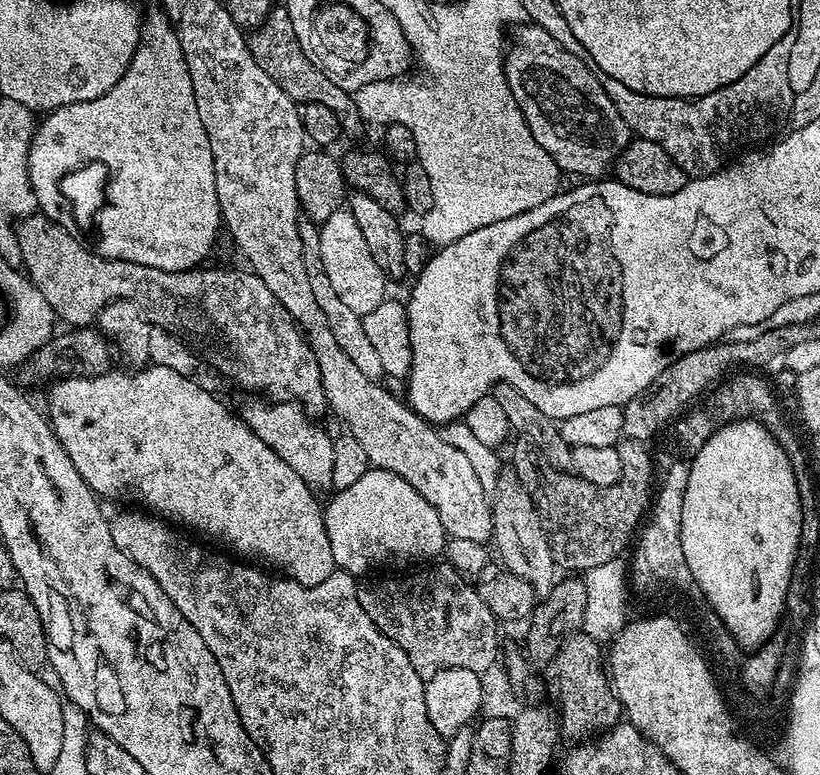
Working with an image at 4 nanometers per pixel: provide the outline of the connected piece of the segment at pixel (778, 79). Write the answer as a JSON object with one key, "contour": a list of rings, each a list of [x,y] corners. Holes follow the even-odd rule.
{"contour":[[[787,41],[776,44],[740,84],[720,92],[720,96],[712,96],[712,100],[704,100],[704,124],[712,124],[712,128],[704,128],[704,124],[696,124],[696,116],[700,116],[700,104],[676,104],[676,100],[648,100],[648,96],[636,96],[636,92],[628,92],[628,88],[620,88],[620,84],[612,84],[608,80],[606,94],[618,106],[622,118],[641,140],[658,142],[678,166],[688,164],[688,168],[696,168],[696,164],[708,164],[715,172],[720,171],[716,164],[716,156],[720,156],[720,148],[728,152],[732,144],[740,148],[740,120],[744,120],[744,141],[752,136],[752,146],[760,146],[771,141],[780,127],[789,123],[793,93],[790,90],[790,78],[786,78],[786,58],[790,58],[790,46]],[[724,120],[732,124],[732,128],[724,128]]]}

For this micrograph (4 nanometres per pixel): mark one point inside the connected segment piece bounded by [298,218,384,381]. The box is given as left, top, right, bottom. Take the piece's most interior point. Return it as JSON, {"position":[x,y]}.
{"position":[348,328]}

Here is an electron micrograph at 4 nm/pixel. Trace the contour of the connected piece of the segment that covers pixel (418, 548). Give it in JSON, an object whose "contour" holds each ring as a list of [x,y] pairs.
{"contour":[[[370,470],[354,486],[346,486],[346,490],[336,492],[333,497],[329,504],[323,505],[322,511],[330,538],[330,554],[334,554],[339,571],[364,574],[360,572],[367,568],[392,568],[396,560],[412,564],[443,553],[446,533],[442,522],[438,522],[438,510],[428,508],[426,498],[398,478],[398,474]]]}

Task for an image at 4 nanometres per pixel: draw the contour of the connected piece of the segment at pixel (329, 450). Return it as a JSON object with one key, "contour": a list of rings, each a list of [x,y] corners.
{"contour":[[[264,398],[249,400],[252,401],[242,411],[242,419],[249,430],[258,434],[258,438],[262,438],[262,442],[266,442],[266,446],[270,446],[270,450],[274,450],[274,454],[278,454],[278,458],[282,458],[282,462],[286,462],[286,466],[290,466],[290,470],[294,470],[294,474],[298,474],[298,478],[302,478],[309,488],[331,489],[334,474],[333,437],[327,436],[314,425],[317,423],[301,415],[297,405],[291,402],[269,402]]]}

